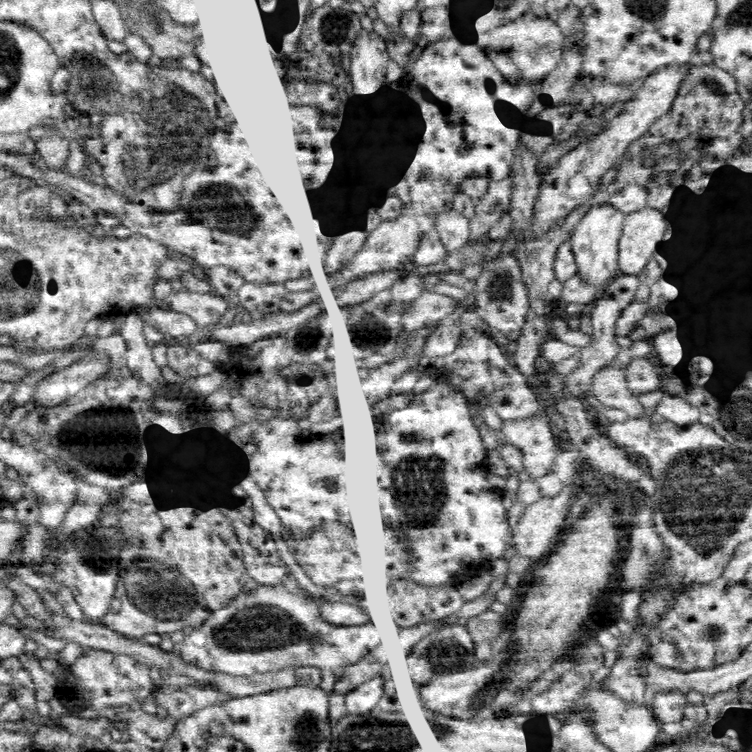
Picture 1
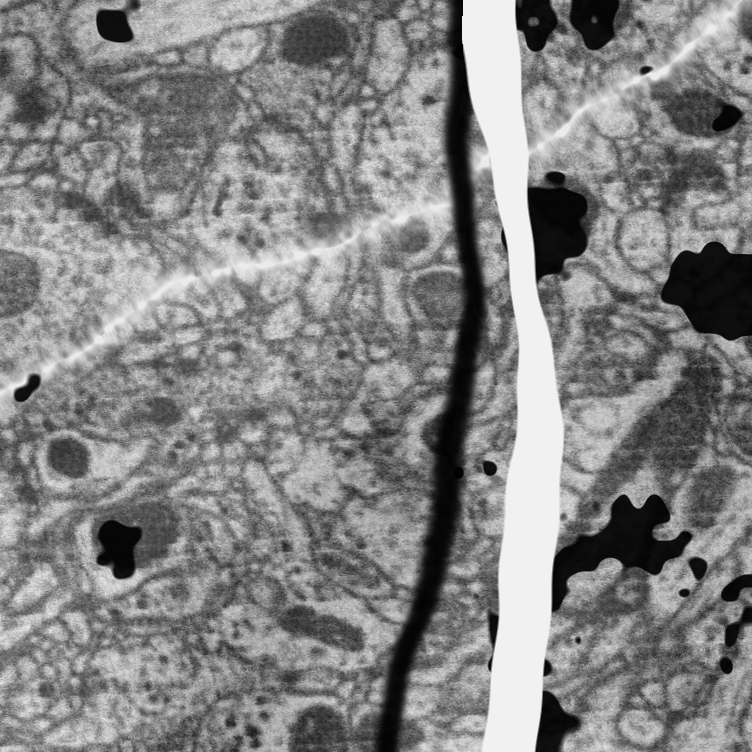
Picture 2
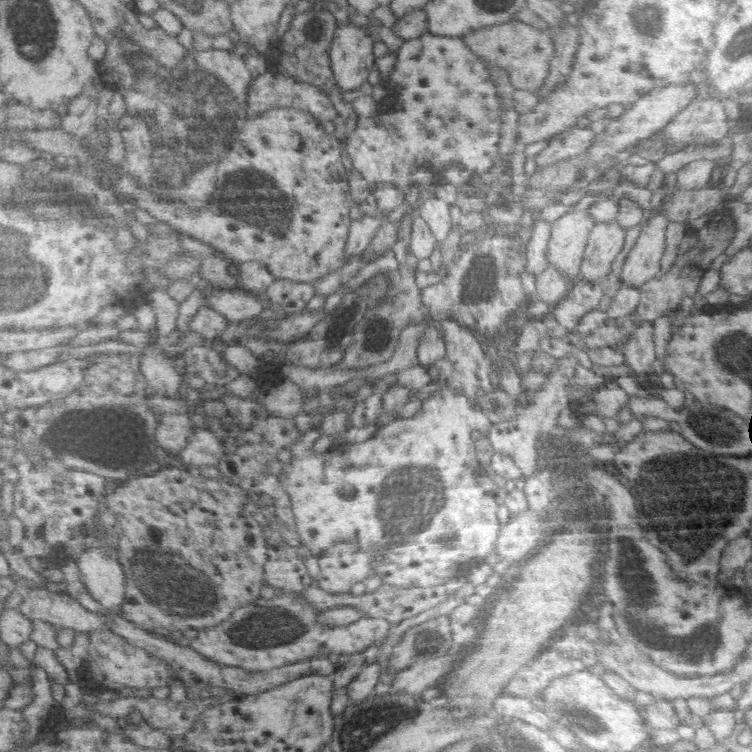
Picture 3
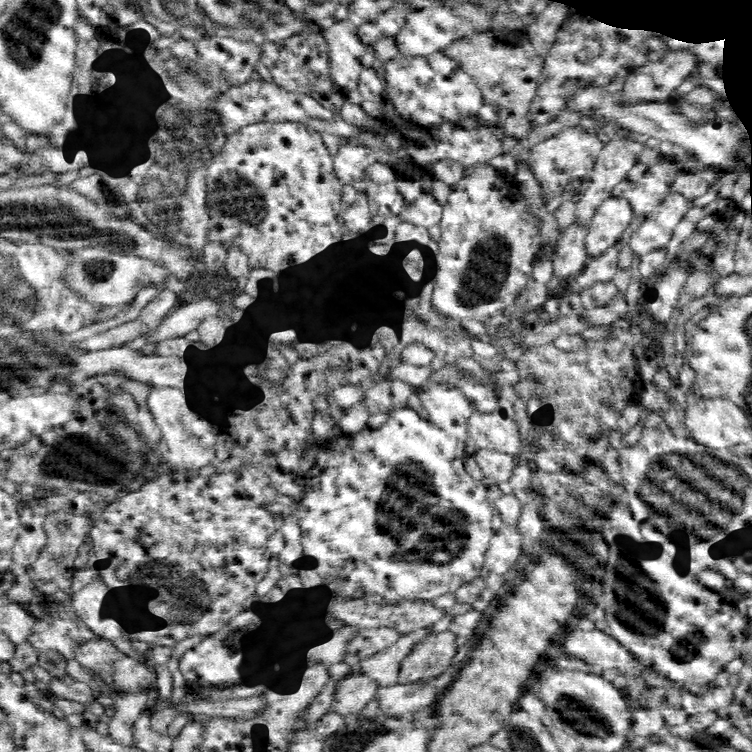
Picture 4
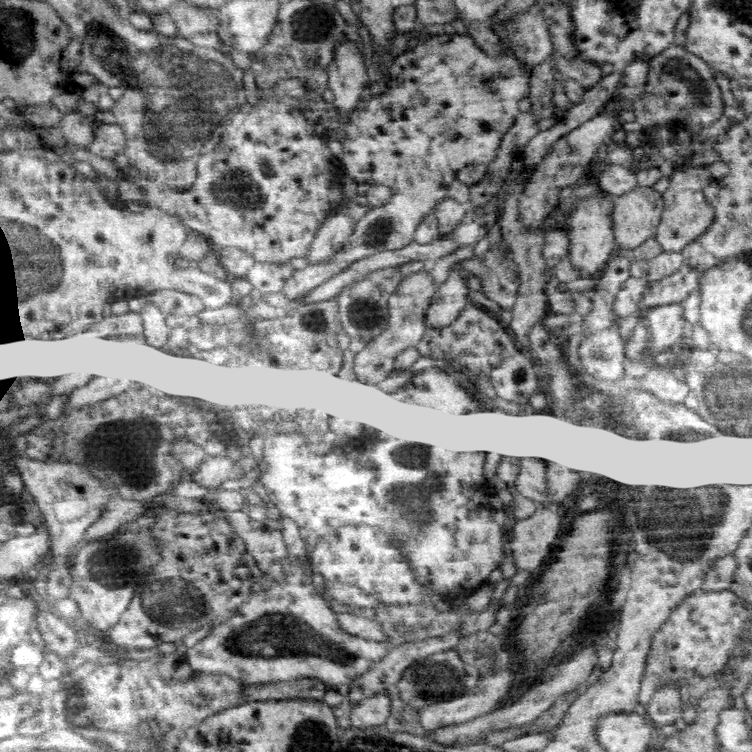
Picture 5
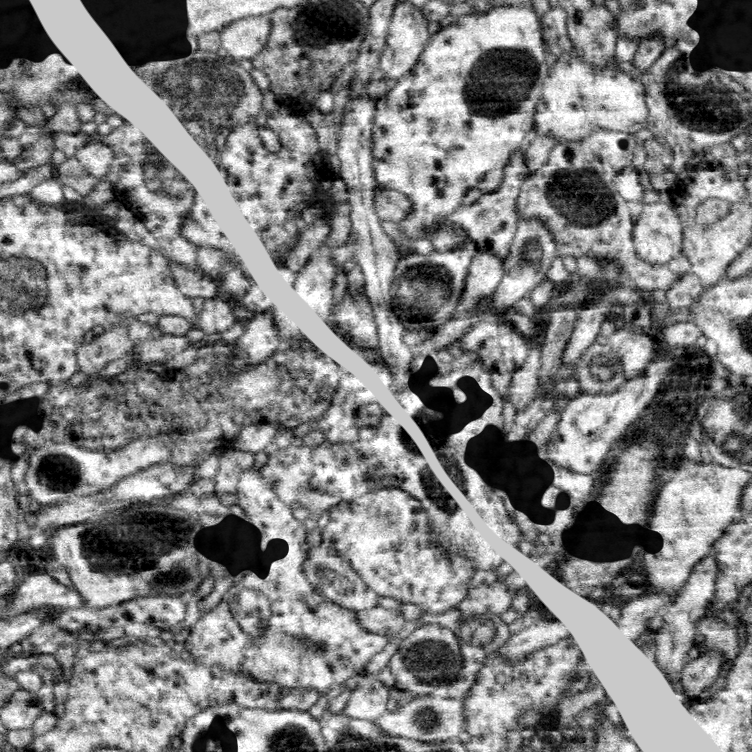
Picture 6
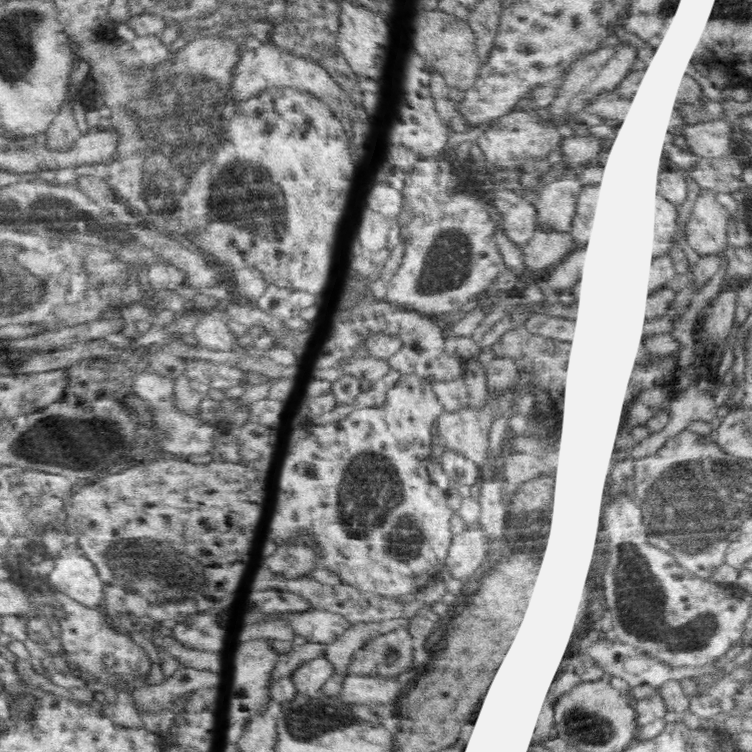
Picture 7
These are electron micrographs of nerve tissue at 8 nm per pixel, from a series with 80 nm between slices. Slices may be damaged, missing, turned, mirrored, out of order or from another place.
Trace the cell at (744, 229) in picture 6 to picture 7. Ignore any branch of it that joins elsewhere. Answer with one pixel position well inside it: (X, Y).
(706, 235)

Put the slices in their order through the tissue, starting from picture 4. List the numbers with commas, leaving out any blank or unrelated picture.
4, 7, 3, 1, 5, 2, 6

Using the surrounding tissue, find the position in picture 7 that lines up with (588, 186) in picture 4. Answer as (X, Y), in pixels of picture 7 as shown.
(555, 173)

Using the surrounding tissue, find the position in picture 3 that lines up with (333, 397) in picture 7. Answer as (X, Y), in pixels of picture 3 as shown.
(374, 411)

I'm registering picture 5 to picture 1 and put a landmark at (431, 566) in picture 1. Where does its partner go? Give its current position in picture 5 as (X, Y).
(422, 588)

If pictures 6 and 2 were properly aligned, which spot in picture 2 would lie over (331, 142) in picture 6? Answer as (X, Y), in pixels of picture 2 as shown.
(322, 157)

